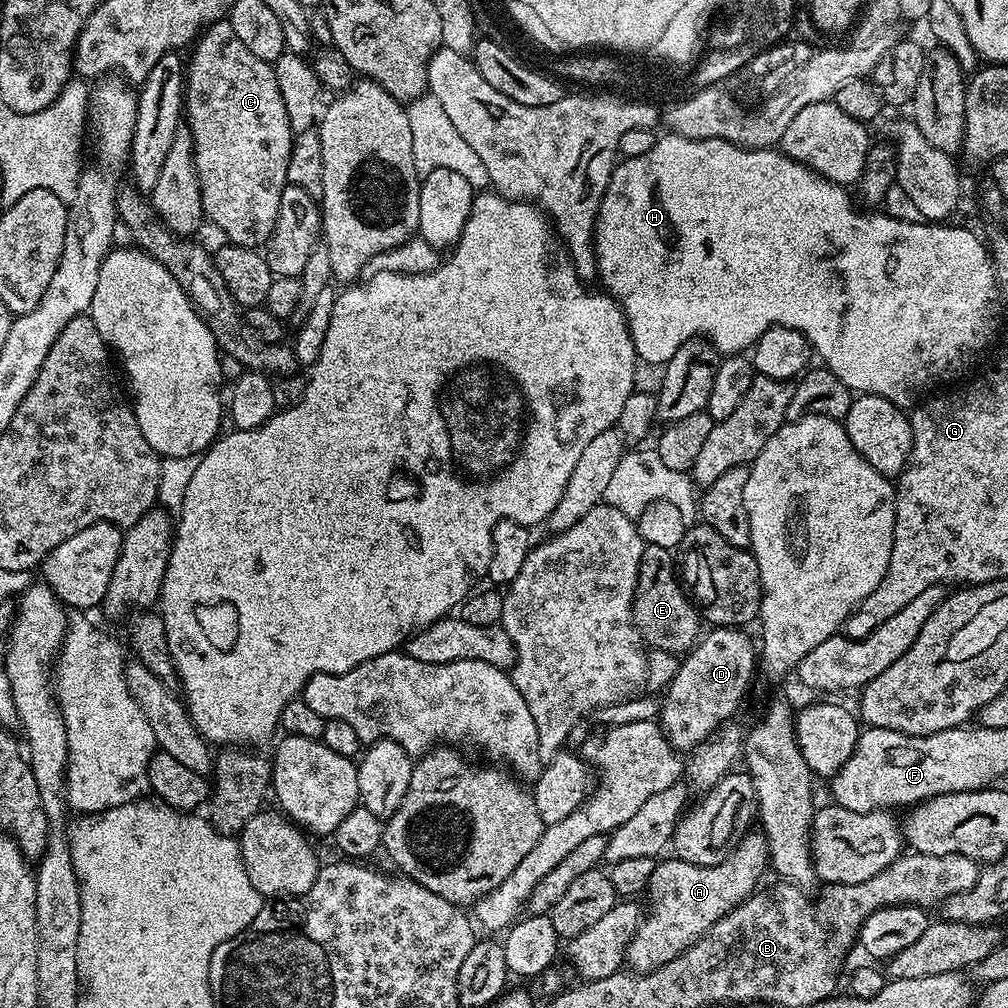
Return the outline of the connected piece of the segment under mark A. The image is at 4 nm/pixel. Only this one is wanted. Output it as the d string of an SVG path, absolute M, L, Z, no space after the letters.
M749 834L743 836L735 850L731 852L720 864L714 866L698 866L685 860L669 858L661 859L656 865L654 874L648 883L646 899L649 900L646 915L641 919L634 938L628 943L628 954L626 964L631 971L639 974L641 972L653 972L658 966L666 966L666 962L674 962L678 954L687 952L694 942L698 942L726 914L730 914L739 904L744 903L749 896L757 891L760 879L770 868L768 858L768 839L763 834Z

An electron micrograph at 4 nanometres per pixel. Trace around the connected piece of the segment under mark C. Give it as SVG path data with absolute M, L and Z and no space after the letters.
M228 18L214 20L207 25L201 31L192 50L192 61L187 61L186 64L183 111L186 113L188 129L192 132L192 157L194 158L194 166L196 167L198 182L200 183L202 210L209 225L212 223L214 227L221 228L228 235L226 237L227 243L237 244L243 248L259 249L261 246L267 245L268 241L272 239L272 231L278 218L278 202L282 198L282 190L289 183L288 163L290 162L290 150L292 149L292 138L294 135L290 126L290 118L286 114L286 102L282 102L282 90L278 90L276 69L269 61L258 58L258 54L252 53L244 45L242 38L238 38L238 34L234 34L234 26L231 19Z

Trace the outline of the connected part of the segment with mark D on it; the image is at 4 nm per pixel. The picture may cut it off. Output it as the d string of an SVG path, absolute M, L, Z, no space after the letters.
M716 626L711 631L691 649L690 656L696 660L685 659L663 693L664 705L660 708L658 723L673 748L681 754L691 753L711 740L735 717L732 715L739 710L752 684L752 671L758 668L757 641L752 641L743 627Z

